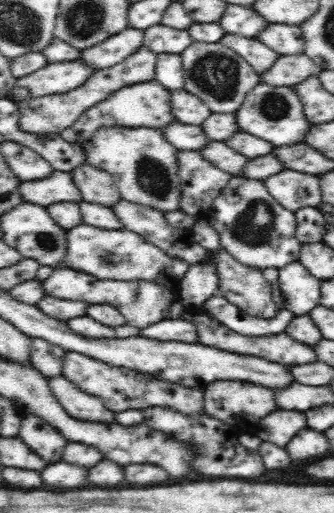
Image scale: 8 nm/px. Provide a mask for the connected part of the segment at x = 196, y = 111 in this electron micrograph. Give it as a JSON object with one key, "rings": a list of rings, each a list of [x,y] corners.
{"rings":[[[171,90],[171,112],[176,121],[188,125],[201,125],[212,113],[198,96],[186,90]]]}

